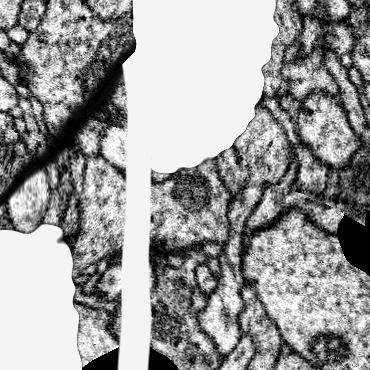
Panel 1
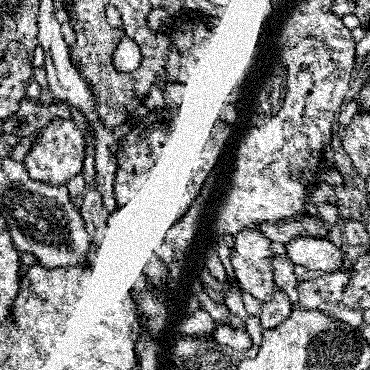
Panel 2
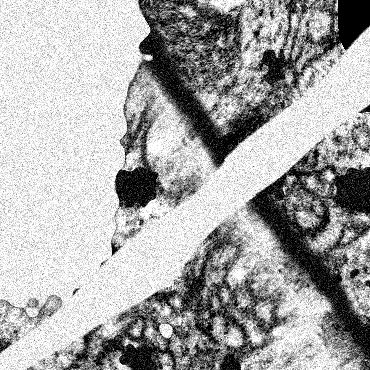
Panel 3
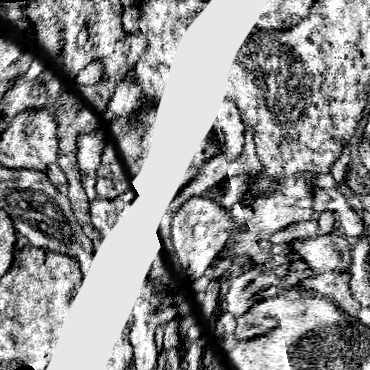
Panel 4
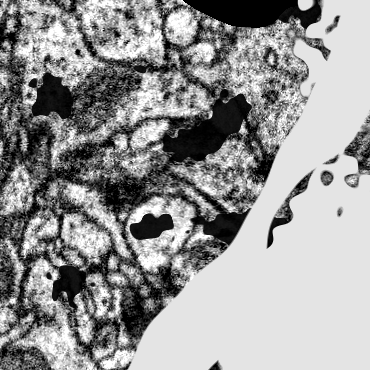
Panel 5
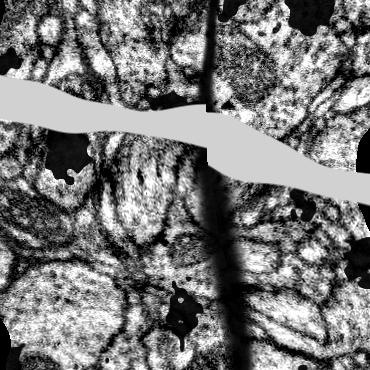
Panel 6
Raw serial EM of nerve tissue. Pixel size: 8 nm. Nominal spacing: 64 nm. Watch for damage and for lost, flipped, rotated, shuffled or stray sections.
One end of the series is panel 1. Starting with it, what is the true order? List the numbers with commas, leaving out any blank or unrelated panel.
1, 6, 3, 2, 4, 5

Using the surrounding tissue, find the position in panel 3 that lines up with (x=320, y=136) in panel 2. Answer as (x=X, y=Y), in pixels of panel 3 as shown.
(x=261, y=93)

